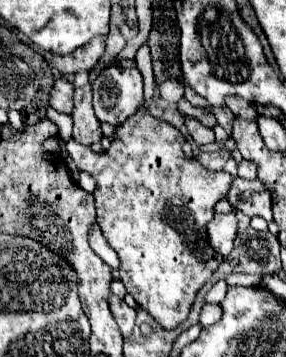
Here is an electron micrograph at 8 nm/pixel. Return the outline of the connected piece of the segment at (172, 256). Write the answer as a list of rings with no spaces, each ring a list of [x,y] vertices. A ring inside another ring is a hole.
[[[141,107],[125,123],[115,127],[111,147],[103,153],[93,153],[89,147],[79,145],[75,139],[65,145],[65,151],[73,159],[73,163],[79,169],[91,173],[97,181],[97,187],[93,191],[97,223],[109,247],[113,247],[121,259],[119,273],[127,293],[133,295],[139,307],[149,311],[165,329],[175,329],[187,319],[195,293],[223,261],[209,247],[205,225],[213,219],[217,201],[227,199],[233,183],[233,177],[229,173],[207,171],[197,159],[187,157],[183,153],[183,145],[185,137],[169,123],[153,119],[145,107]]]

